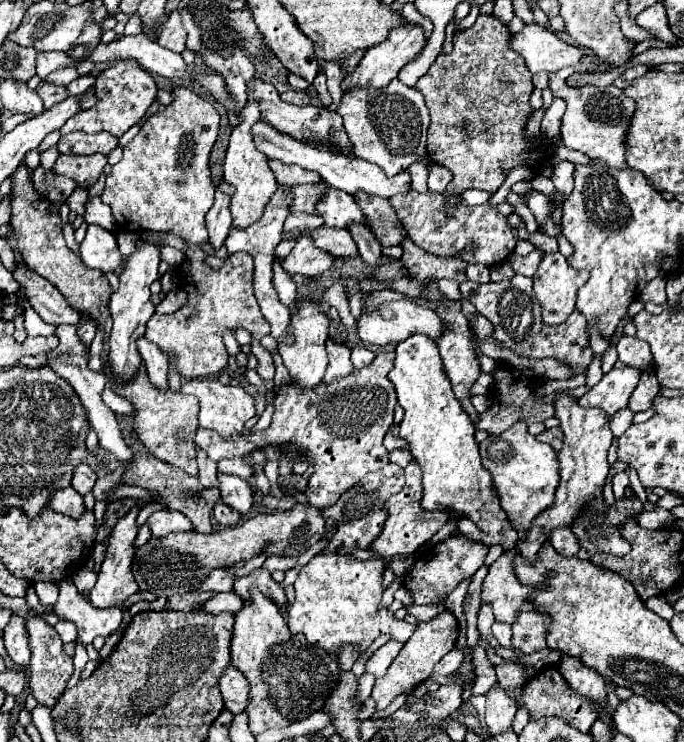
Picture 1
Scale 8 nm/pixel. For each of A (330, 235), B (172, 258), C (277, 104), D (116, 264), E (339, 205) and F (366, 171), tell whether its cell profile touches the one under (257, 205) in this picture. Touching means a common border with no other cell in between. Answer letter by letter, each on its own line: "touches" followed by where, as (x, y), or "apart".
A: apart
B: apart
C: touches (258, 107)
D: apart
E: apart
F: touches (254, 141)

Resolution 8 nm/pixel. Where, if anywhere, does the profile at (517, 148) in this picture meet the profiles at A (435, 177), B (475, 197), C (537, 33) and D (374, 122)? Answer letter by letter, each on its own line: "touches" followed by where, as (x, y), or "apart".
A: touches (447, 170)
B: touches (478, 189)
C: touches (519, 54)
D: touches (428, 117)

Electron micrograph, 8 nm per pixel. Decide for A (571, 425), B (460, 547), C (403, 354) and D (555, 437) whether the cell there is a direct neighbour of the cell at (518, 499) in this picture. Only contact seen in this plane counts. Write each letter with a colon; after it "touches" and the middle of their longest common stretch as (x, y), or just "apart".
A: touches (559, 476)
B: apart
C: touches (495, 494)
D: touches (546, 443)

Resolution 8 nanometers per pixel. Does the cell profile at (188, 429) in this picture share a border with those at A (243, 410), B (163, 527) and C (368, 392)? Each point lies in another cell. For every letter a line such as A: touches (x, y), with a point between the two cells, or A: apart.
A: touches (198, 405)
B: apart
C: touches (195, 441)

